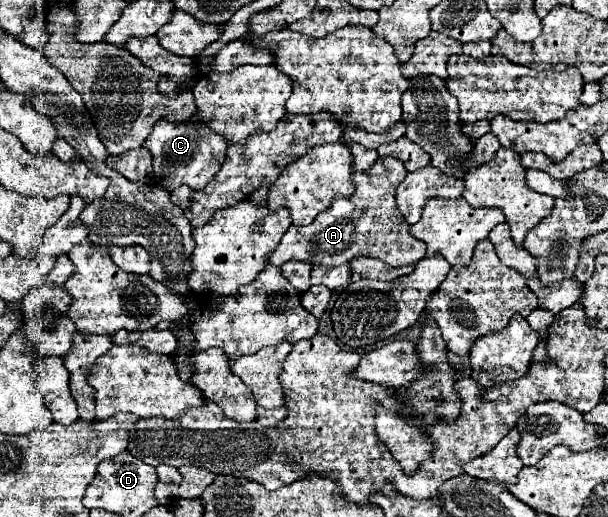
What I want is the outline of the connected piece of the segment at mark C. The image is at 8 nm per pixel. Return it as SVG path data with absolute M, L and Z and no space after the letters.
M188 118L184 122L156 122L144 146L152 152L156 184L172 192L182 184L190 186L192 190L202 190L224 164L228 142L224 142L220 134L212 134L212 130L204 126L204 122L192 122L192 118Z

